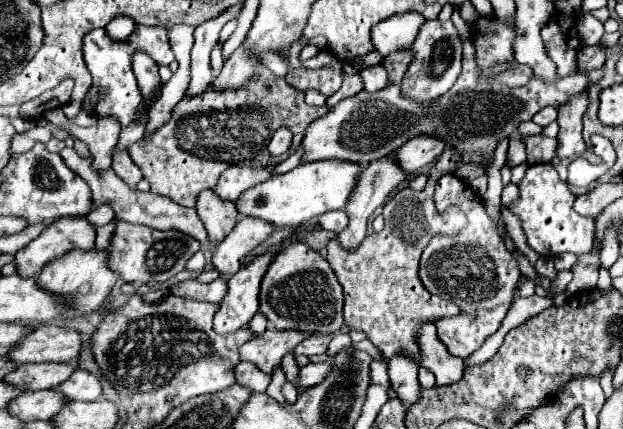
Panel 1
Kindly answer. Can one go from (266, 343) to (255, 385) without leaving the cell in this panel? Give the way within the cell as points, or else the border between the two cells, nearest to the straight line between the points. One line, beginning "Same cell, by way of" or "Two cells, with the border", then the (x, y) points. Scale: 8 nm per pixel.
Two cells, with the border (240, 361), (247, 361), (256, 364), (263, 372), (268, 372), (269, 374), (272, 374)

